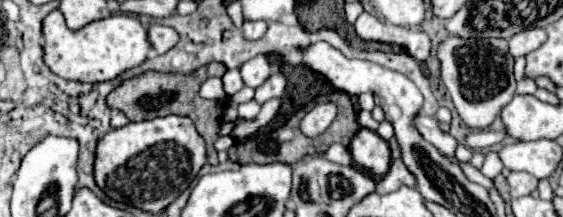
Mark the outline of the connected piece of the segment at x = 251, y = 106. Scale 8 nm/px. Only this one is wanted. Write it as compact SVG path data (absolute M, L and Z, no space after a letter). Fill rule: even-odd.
M227 98L227 102L229 102L231 106L235 106L237 112L239 112L239 116L243 116L243 118L255 118L257 112L259 112L259 108L261 108L255 100L249 100L249 102L245 102L245 104L233 104L231 98Z

